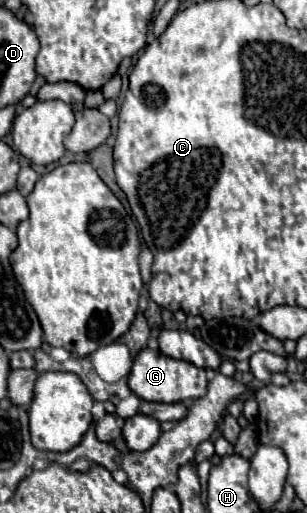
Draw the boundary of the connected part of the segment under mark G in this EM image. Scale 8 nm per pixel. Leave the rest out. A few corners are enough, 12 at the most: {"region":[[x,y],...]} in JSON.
{"region":[[137,353],[129,387],[143,401],[179,403],[207,395],[205,369]]}

